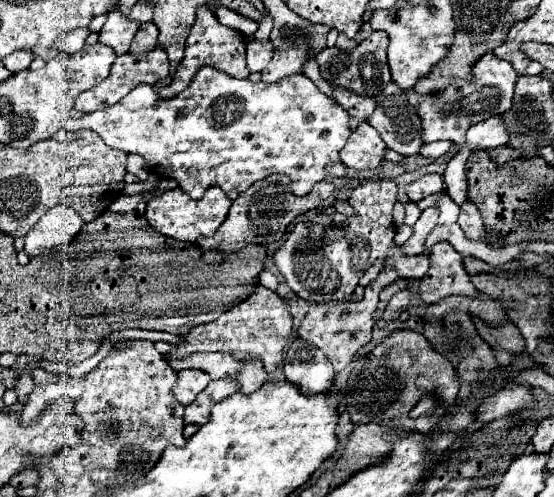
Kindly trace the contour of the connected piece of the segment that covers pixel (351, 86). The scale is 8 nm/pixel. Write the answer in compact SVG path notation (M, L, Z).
M373 32L369 38L359 42L353 50L339 50L339 48L325 48L321 50L315 60L319 64L321 76L335 88L351 90L359 96L377 96L385 84L391 82L391 72L387 66L387 34Z

